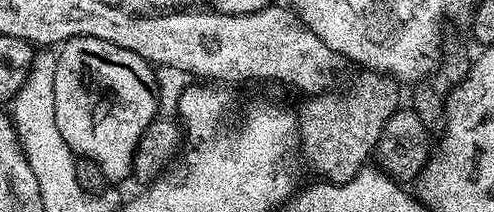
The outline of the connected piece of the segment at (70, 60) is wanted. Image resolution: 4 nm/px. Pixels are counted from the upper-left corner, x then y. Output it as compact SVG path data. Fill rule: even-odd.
M73 37L58 51L53 102L61 138L76 157L97 162L108 181L128 179L137 142L160 111L156 69L141 54L101 38Z

